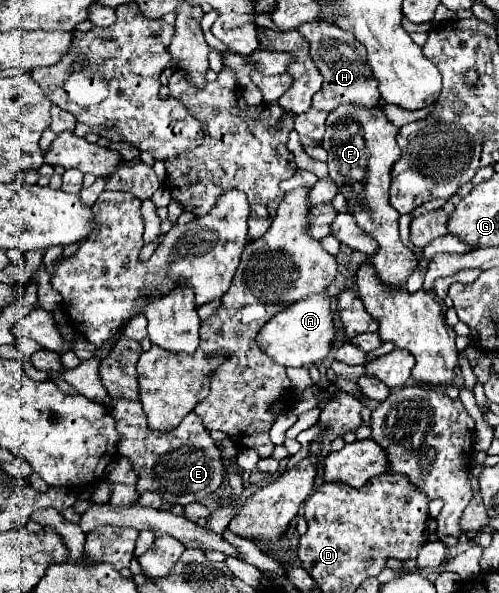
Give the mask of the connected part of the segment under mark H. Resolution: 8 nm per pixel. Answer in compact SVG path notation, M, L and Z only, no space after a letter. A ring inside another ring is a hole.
M301 23L297 31L309 41L309 55L317 69L323 75L323 87L313 97L313 107L319 111L333 111L343 103L359 103L363 107L377 107L379 99L379 81L373 79L371 67L367 65L365 47L355 41L349 31L341 31L331 23Z

